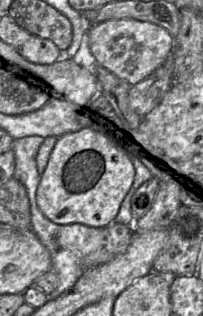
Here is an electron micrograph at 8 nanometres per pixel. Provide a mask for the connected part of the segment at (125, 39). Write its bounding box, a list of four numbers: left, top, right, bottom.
[89,18,176,86]

